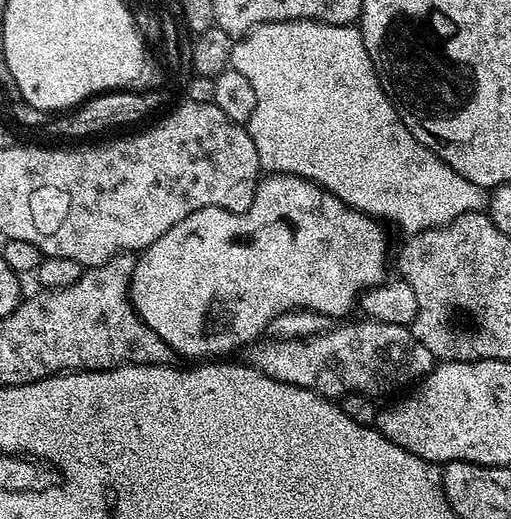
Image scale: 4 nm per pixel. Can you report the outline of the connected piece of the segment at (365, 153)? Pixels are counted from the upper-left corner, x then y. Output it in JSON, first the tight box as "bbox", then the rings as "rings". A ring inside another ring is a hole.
{"bbox":[230,19,487,236],"rings":[[[313,19],[261,23],[231,44],[230,67],[243,73],[254,88],[254,117],[246,126],[265,172],[308,179],[355,211],[401,227],[405,236],[487,208],[485,188],[466,181],[462,173],[450,169],[406,129],[390,97],[386,97],[378,73],[374,73],[359,26],[316,23]]]}

